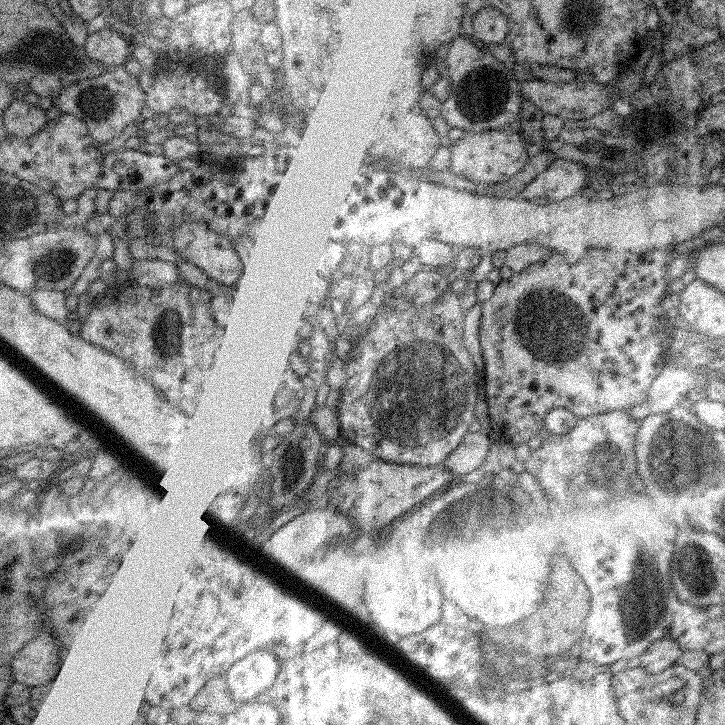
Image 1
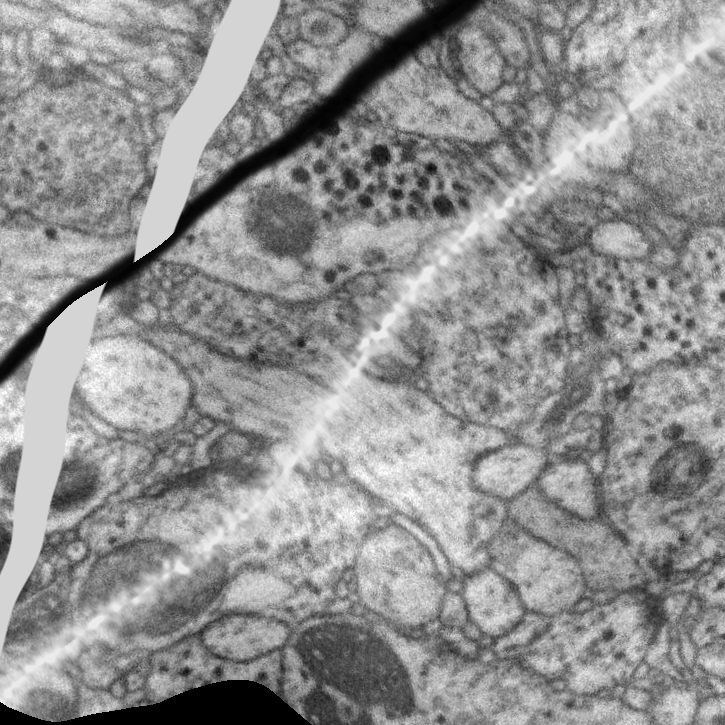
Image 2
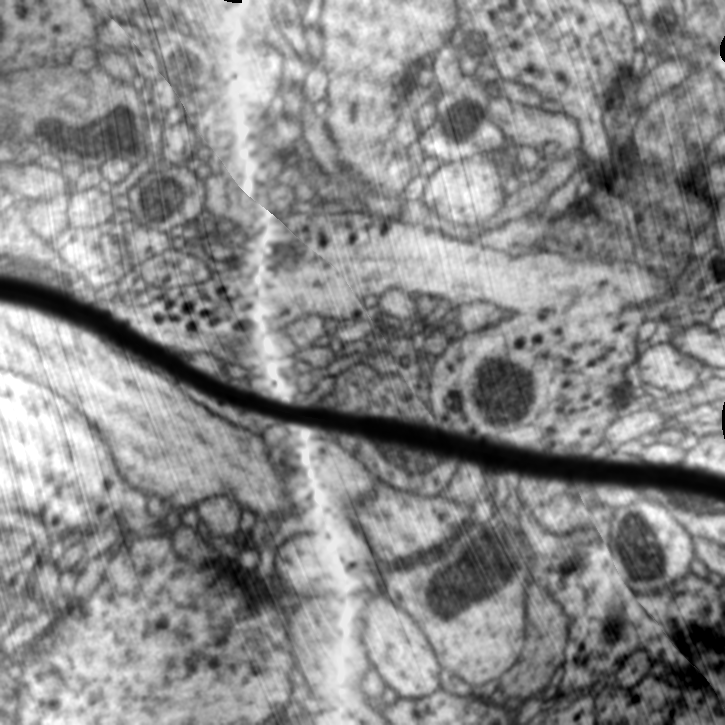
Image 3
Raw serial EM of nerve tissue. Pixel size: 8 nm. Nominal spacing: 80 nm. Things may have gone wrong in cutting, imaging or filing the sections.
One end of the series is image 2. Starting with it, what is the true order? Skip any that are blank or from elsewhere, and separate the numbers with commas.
2, 3, 1

